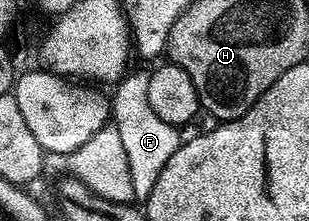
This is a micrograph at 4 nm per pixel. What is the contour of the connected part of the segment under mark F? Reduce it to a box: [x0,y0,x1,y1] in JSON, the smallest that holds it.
[111,69,182,202]

